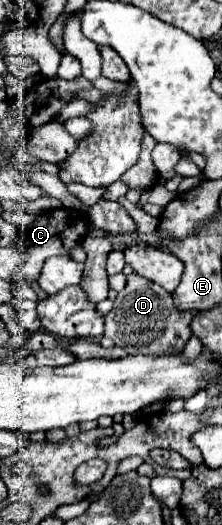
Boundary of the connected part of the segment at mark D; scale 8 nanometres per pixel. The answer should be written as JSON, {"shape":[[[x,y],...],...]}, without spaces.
{"shape":[[[132,273],[128,275],[126,287],[116,295],[112,311],[106,315],[104,337],[110,337],[118,347],[124,347],[132,355],[154,355],[170,347],[182,349],[192,335],[190,321],[192,313],[178,311],[172,303],[172,293],[142,275]]]}

